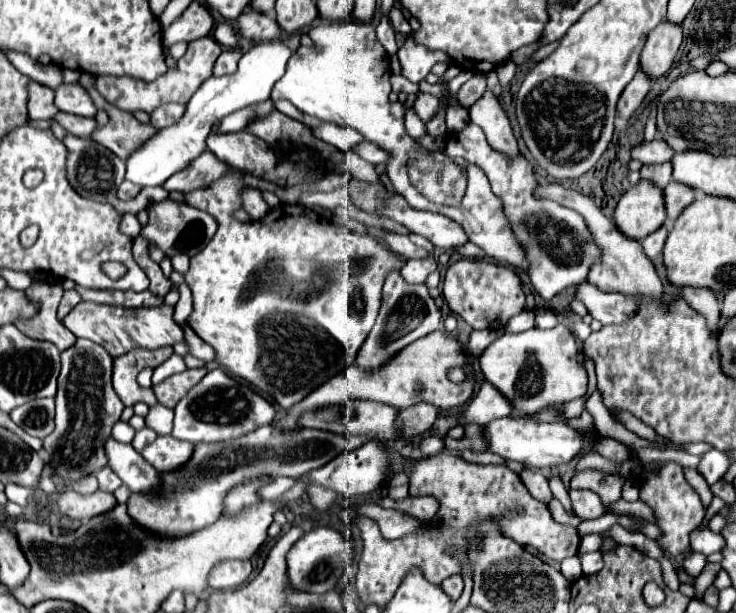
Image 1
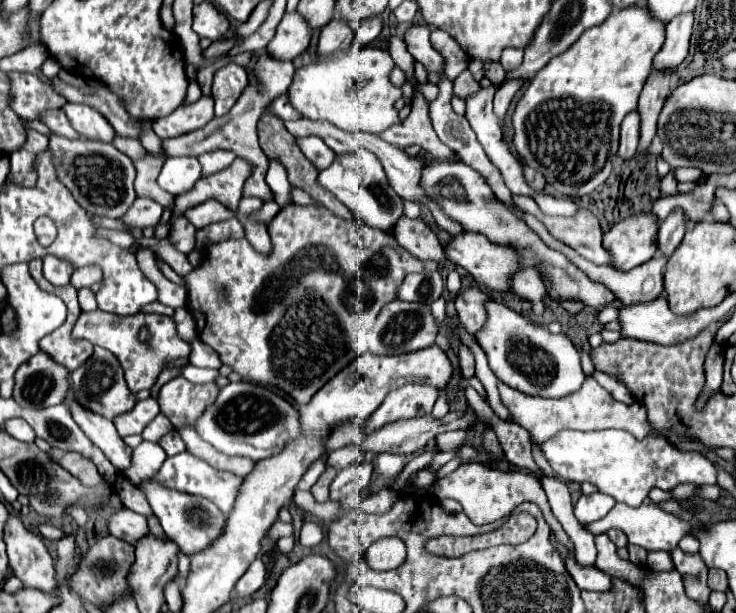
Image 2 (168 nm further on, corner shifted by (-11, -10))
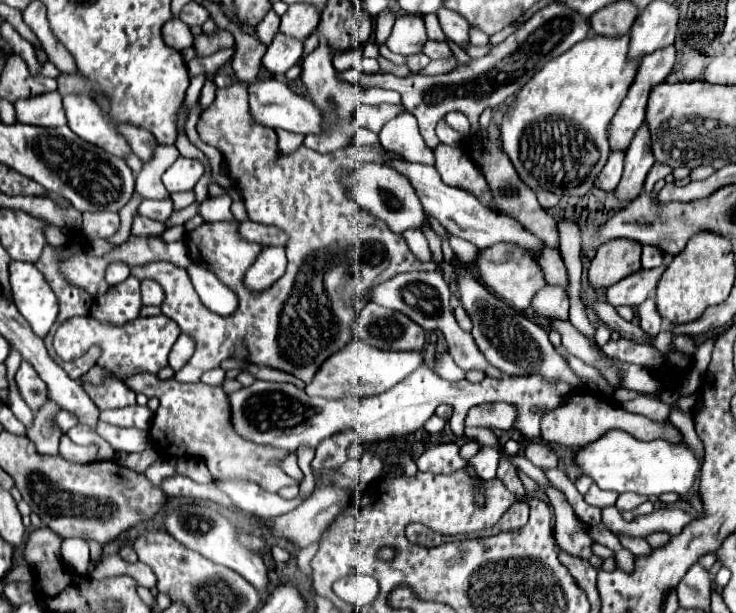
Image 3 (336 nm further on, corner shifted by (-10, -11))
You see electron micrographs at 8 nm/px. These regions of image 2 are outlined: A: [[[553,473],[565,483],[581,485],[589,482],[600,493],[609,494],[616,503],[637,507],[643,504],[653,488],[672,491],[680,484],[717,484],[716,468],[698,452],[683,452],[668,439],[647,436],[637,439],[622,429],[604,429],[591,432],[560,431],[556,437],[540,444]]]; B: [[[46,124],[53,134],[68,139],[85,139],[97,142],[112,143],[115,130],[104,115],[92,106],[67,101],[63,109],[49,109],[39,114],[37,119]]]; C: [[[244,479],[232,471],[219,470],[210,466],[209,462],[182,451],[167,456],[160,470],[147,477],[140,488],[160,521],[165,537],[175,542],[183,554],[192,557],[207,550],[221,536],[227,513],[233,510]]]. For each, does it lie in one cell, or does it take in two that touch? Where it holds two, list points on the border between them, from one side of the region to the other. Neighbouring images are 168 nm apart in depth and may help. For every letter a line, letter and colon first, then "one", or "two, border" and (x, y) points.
A: one
B: two, border (63, 109), (63, 113), (69, 123), (80, 137)
C: two, border (145, 481), (157, 482), (170, 489), (186, 493), (203, 495), (226, 513)

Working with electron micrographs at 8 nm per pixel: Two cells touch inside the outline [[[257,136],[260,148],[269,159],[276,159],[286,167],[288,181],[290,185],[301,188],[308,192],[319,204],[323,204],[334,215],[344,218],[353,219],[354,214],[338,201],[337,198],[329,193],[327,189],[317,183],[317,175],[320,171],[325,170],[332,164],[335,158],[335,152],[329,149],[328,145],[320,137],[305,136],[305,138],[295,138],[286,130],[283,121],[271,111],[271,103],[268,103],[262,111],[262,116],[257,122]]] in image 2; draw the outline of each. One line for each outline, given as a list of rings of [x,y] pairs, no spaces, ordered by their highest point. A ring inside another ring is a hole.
[[[271,103],[265,106],[262,111],[262,116],[259,118],[259,122],[257,122],[257,136],[260,148],[262,148],[264,154],[266,154],[269,159],[280,161],[280,163],[286,167],[290,185],[299,189],[301,188],[304,192],[308,192],[314,200],[317,200],[319,204],[323,204],[325,208],[328,208],[328,210],[340,218],[353,219],[355,217],[347,206],[343,205],[342,202],[338,201],[327,189],[324,189],[323,186],[317,183],[317,175],[320,175],[320,171],[318,171],[316,166],[313,166],[312,162],[300,151],[297,145],[297,139],[288,133],[281,118],[278,118],[278,116],[272,113]]]
[[[320,137],[297,138],[297,145],[318,171],[325,170],[334,161],[335,152]]]

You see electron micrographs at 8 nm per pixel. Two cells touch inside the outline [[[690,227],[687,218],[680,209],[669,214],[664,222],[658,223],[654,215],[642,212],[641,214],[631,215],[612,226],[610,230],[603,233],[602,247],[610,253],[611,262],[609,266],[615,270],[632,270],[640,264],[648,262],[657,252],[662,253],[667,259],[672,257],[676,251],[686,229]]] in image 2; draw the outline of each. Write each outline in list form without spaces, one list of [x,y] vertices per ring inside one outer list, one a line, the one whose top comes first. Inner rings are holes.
[[[680,209],[670,213],[664,222],[659,223],[656,239],[657,251],[667,259],[671,258],[684,239],[684,233],[688,227],[690,224],[687,223],[687,218]]]
[[[642,212],[631,215],[603,233],[602,247],[610,253],[609,266],[632,270],[657,254],[659,223],[654,215]]]

